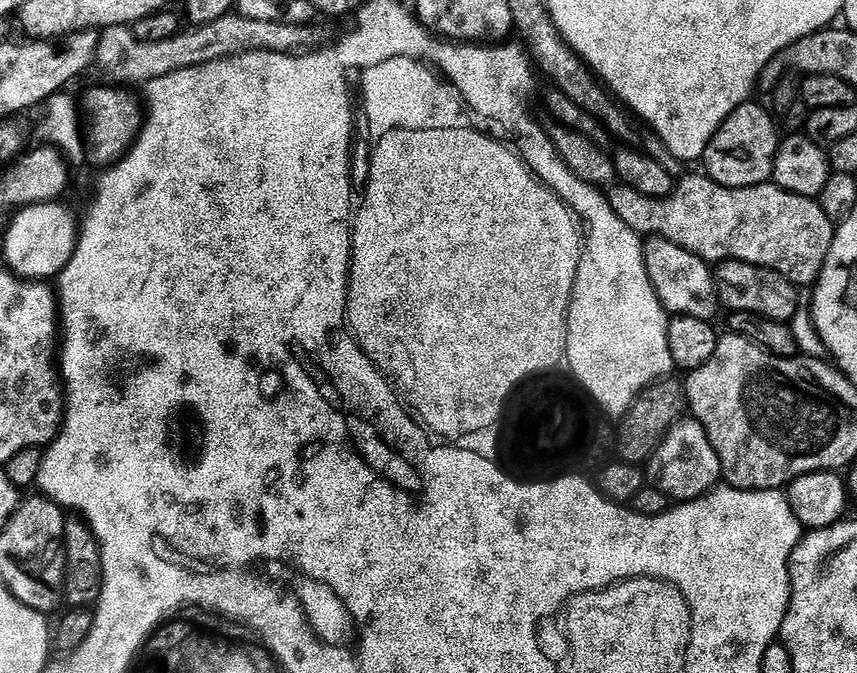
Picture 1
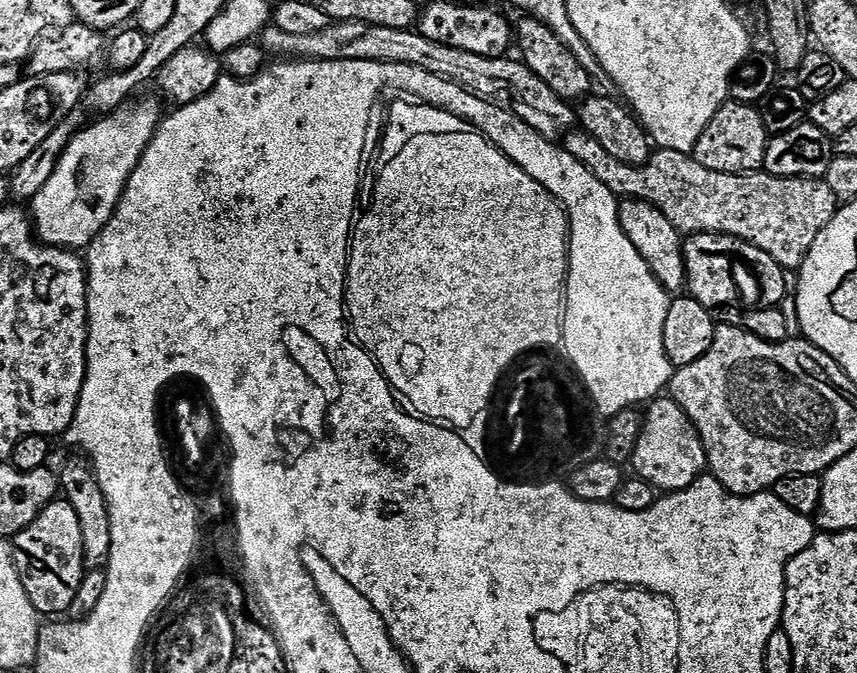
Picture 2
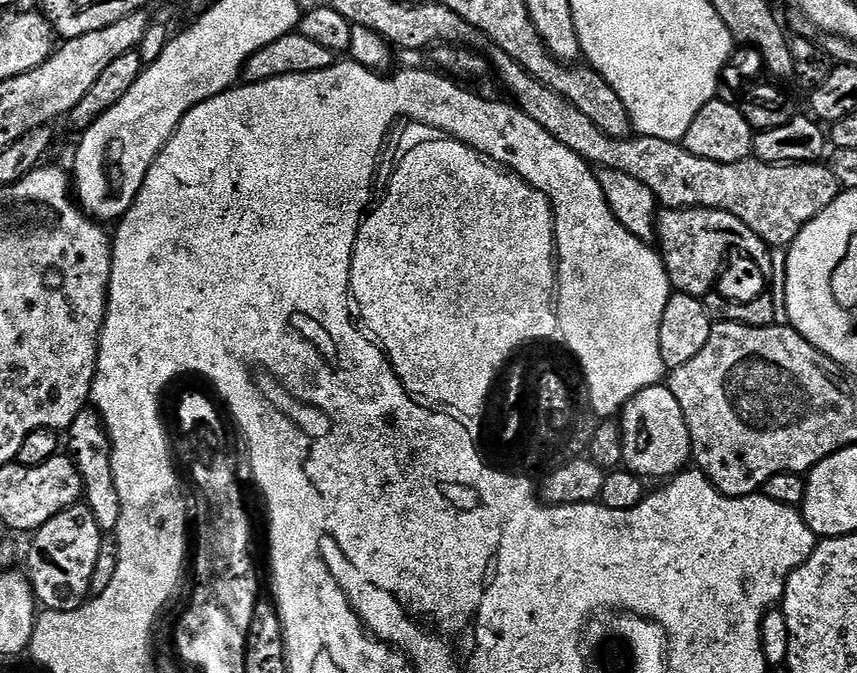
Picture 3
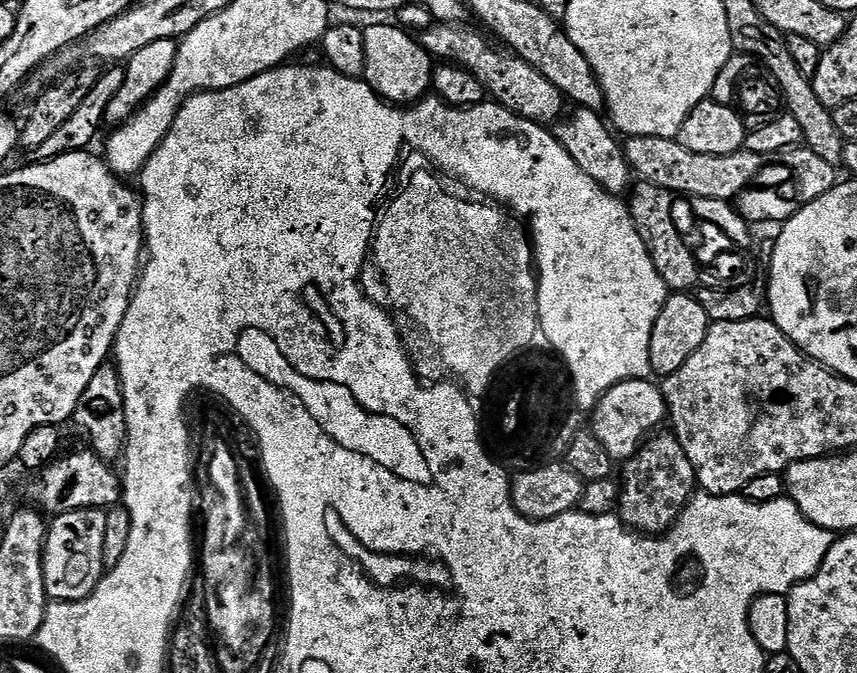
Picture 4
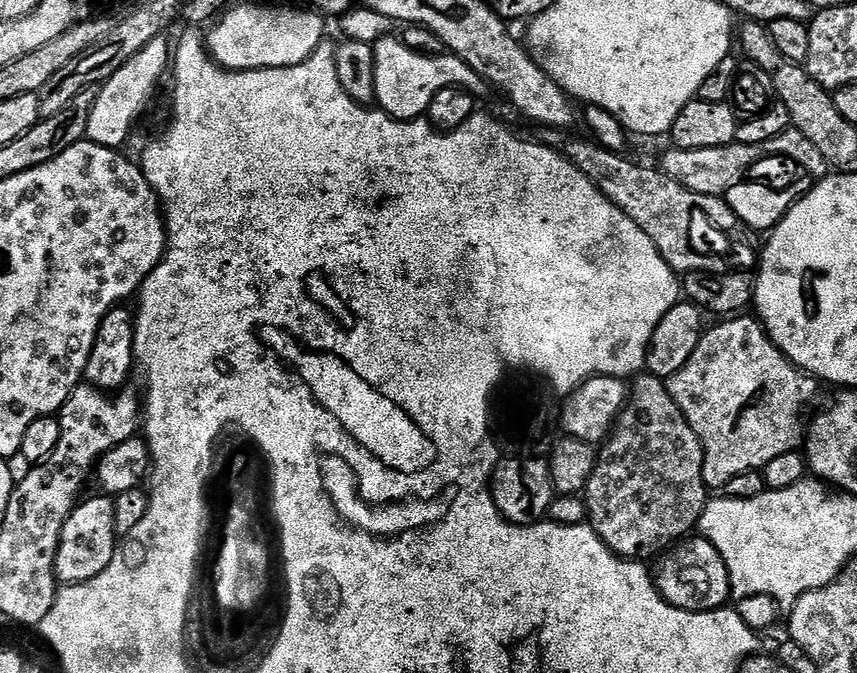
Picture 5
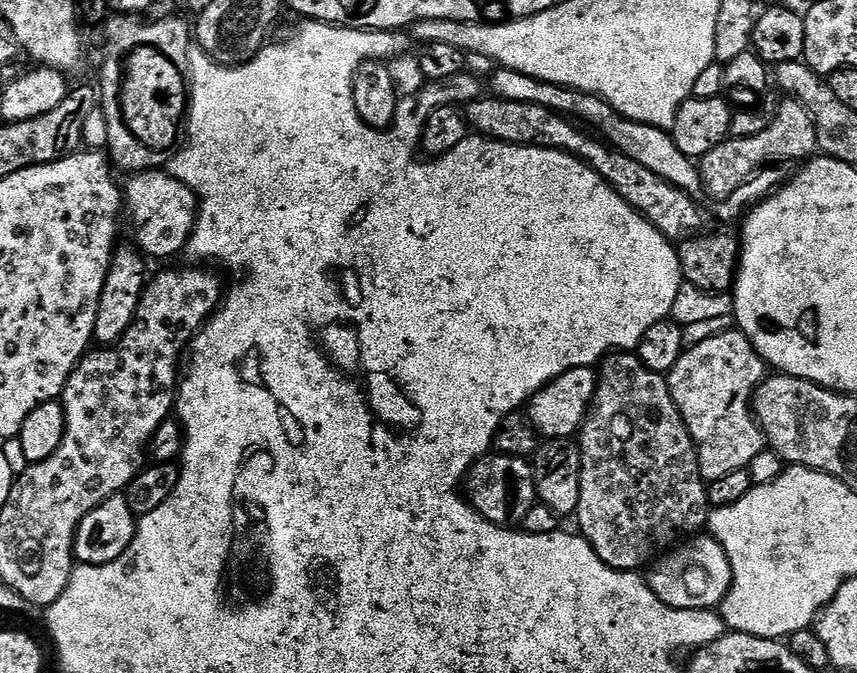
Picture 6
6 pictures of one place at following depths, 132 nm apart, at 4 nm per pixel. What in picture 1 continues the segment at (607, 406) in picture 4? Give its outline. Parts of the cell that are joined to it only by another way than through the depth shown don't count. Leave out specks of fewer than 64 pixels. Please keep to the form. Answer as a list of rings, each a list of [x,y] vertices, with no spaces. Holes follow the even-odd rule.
[[[691,418],[677,420],[660,439],[656,453],[647,461],[646,476],[672,502],[699,500],[722,480],[718,454],[714,454],[714,446],[710,446],[710,438],[704,427]]]

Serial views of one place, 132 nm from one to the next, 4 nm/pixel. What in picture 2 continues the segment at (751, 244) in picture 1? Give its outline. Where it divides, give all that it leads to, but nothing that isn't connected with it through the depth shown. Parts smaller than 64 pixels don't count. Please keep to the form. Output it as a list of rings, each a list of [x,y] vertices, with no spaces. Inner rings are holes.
[[[583,130],[564,133],[562,147],[598,182],[604,191],[616,198],[635,198],[652,204],[681,234],[716,232],[719,236],[735,236],[745,244],[758,246],[785,270],[799,269],[804,255],[814,246],[814,238],[834,218],[838,202],[830,194],[823,179],[799,180],[771,176],[766,171],[750,172],[743,176],[706,170],[686,153],[661,148],[642,166],[631,168],[610,154]]]

